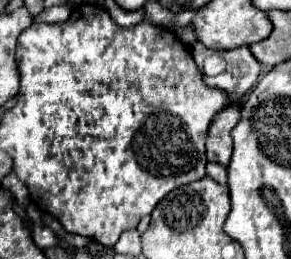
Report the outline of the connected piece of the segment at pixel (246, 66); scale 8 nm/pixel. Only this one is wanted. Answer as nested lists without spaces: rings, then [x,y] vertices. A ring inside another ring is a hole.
[[[237,47],[231,51],[223,51],[223,57],[227,59],[227,69],[215,77],[203,75],[203,81],[209,87],[227,93],[229,105],[235,105],[235,103],[241,103],[241,99],[257,83],[261,65],[251,55],[249,47]]]

